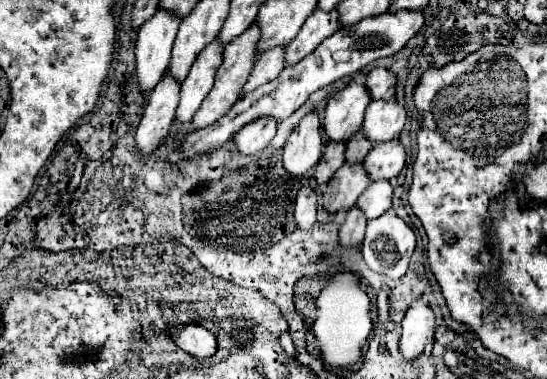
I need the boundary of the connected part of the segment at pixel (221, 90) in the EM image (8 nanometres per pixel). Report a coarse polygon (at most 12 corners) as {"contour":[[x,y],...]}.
{"contour":[[259,30],[227,44],[215,86],[195,112],[197,130],[237,102],[251,72]]}

